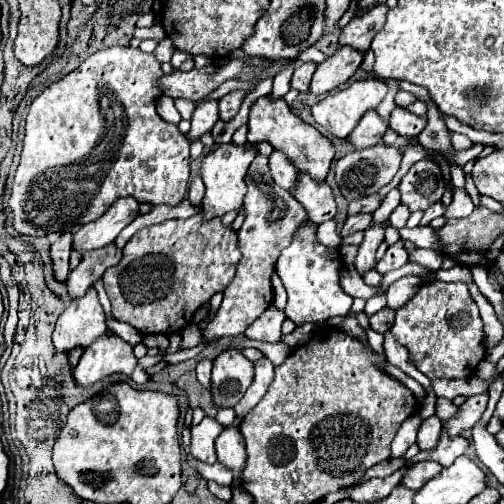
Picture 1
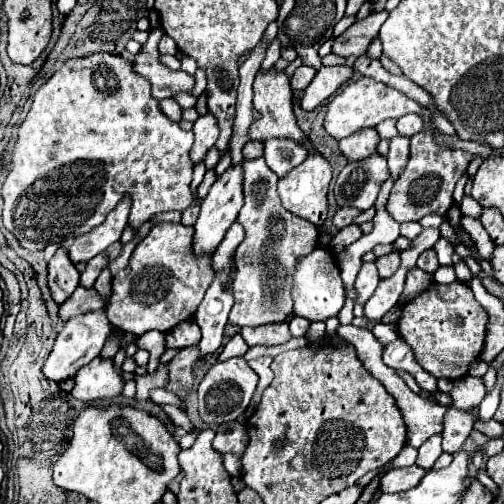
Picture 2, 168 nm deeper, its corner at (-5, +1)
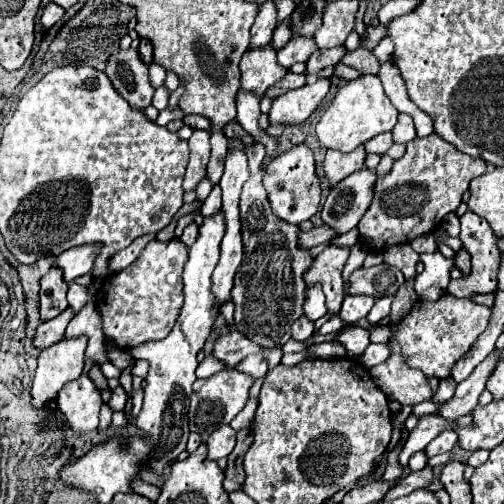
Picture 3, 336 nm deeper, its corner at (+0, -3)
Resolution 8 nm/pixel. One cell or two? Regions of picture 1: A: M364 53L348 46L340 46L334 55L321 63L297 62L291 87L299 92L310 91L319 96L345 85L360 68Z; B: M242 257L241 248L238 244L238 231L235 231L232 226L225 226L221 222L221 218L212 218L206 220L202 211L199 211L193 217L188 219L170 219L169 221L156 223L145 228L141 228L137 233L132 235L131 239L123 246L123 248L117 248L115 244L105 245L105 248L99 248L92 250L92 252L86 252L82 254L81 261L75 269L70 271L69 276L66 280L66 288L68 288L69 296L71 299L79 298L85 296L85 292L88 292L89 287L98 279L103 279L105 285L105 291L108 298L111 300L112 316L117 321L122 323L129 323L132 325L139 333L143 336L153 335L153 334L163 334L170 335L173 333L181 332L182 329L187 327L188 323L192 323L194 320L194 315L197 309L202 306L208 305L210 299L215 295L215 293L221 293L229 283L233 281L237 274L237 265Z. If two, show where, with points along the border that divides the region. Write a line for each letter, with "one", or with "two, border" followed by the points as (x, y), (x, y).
A: two, border (317, 63), (308, 86), (310, 90)
B: two, border (122, 248), (118, 262), (108, 268), (101, 275), (102, 277)

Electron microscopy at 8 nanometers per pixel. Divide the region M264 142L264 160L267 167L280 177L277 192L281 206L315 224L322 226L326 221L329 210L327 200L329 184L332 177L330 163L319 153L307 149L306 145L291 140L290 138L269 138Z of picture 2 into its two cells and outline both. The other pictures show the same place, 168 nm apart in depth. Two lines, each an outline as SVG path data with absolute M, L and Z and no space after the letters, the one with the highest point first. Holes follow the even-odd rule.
M269 138L264 142L264 160L267 167L282 177L289 173L292 168L302 164L308 149L306 145L291 140L290 138Z
M308 149L304 162L292 168L277 182L277 192L281 200L281 206L295 214L295 216L310 221L316 227L322 226L329 212L327 195L332 178L332 170L328 160L319 153Z

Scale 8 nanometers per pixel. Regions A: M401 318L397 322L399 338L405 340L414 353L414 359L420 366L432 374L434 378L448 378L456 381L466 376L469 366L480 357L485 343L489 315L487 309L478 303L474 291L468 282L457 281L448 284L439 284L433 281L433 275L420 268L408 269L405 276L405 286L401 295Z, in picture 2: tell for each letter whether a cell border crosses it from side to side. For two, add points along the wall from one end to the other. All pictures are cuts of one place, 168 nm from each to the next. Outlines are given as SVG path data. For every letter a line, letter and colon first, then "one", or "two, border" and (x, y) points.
A: two, border (433, 282), (420, 293), (402, 302)

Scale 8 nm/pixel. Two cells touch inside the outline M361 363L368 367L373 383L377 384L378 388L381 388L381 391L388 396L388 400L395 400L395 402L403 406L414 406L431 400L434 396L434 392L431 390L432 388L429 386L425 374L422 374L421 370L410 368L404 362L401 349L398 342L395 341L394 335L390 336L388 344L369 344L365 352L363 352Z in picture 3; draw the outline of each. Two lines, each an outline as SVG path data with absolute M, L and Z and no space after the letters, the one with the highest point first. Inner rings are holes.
M394 335L390 336L388 345L392 351L391 358L369 369L373 383L381 388L381 391L388 396L388 400L395 400L403 406L414 406L431 400L434 392L427 382L427 377L421 370L407 366Z
M371 343L363 352L362 355L362 365L366 365L368 369L377 366L378 364L382 364L391 358L392 351L391 347L386 343Z

